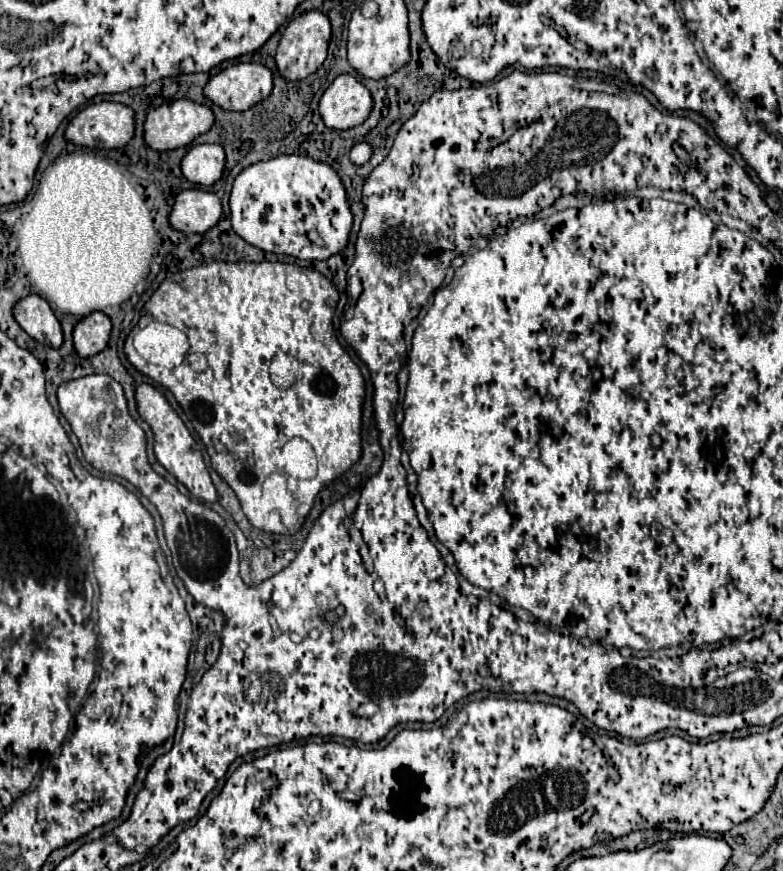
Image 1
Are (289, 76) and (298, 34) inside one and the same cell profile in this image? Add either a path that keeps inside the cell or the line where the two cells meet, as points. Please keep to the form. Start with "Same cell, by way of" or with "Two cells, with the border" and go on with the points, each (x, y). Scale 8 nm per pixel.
Same cell, by way of (297, 68), (303, 55)

